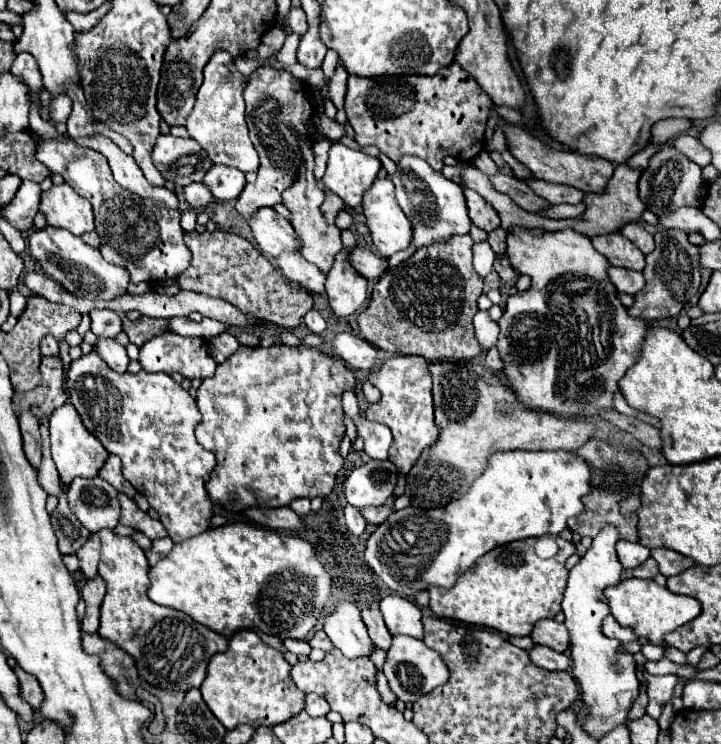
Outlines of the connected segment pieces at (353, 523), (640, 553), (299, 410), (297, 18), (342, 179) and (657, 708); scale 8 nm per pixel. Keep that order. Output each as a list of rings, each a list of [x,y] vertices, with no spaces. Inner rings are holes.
[[[347,504],[347,506],[345,506],[345,520],[347,520],[347,528],[351,530],[351,534],[353,534],[353,536],[361,536],[361,534],[365,532],[367,522],[365,522],[365,518],[361,518],[359,510],[357,510],[357,508],[353,508],[351,504]]]
[[[621,540],[621,542],[617,542],[617,556],[619,556],[619,562],[623,568],[635,568],[649,558],[649,548],[641,546],[639,542]]]
[[[239,346],[237,352],[233,352],[223,364],[217,366],[215,374],[211,378],[205,378],[203,384],[197,390],[197,406],[199,412],[203,414],[201,422],[195,426],[195,436],[197,442],[205,448],[211,450],[217,456],[217,466],[209,478],[207,492],[209,498],[217,504],[221,504],[227,512],[245,512],[247,508],[281,508],[281,506],[289,506],[293,500],[297,498],[313,498],[313,496],[327,496],[333,486],[335,486],[335,478],[337,472],[343,468],[343,456],[339,454],[339,442],[341,436],[345,432],[343,426],[343,408],[341,408],[341,394],[345,388],[355,388],[355,376],[353,372],[339,360],[333,358],[317,348],[311,346],[271,346],[271,348],[251,348],[251,346]]]
[[[301,6],[291,8],[289,14],[285,16],[285,24],[287,24],[293,32],[297,32],[297,34],[305,34],[305,30],[307,30],[307,20],[305,20],[303,8],[301,8]]]
[[[337,142],[329,150],[329,162],[321,182],[327,190],[337,194],[345,206],[357,208],[361,206],[365,190],[375,182],[379,168],[379,158]]]
[[[645,674],[647,680],[647,696],[649,696],[649,704],[647,704],[647,714],[655,720],[659,720],[663,706],[669,702],[673,688],[677,684],[677,676],[667,674],[667,676],[651,676]]]

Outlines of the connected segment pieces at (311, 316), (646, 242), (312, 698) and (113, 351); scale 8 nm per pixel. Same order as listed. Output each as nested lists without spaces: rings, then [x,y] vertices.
[[[309,310],[309,312],[303,316],[303,320],[305,320],[307,328],[309,328],[311,332],[315,332],[315,334],[323,334],[323,330],[327,328],[325,320],[321,318],[321,314],[319,314],[317,310]]]
[[[627,224],[621,230],[623,236],[627,236],[643,254],[649,254],[655,246],[653,246],[653,236],[641,226],[641,224]]]
[[[307,694],[307,702],[305,702],[305,710],[311,714],[311,716],[325,716],[329,712],[329,704],[323,696],[319,694]]]
[[[99,336],[97,344],[95,344],[95,350],[111,370],[115,370],[115,372],[125,372],[127,370],[127,364],[129,364],[127,350],[115,338]]]

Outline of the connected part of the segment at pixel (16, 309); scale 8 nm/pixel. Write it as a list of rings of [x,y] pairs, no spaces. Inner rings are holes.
[[[11,292],[11,314],[15,316],[15,318],[19,318],[19,314],[25,310],[25,306],[27,306],[27,296],[23,296],[23,294],[19,294],[19,292]]]

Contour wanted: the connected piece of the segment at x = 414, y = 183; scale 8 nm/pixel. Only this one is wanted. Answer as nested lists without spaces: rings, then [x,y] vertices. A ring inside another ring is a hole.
[[[403,156],[397,162],[395,174],[391,174],[391,180],[395,184],[397,204],[407,214],[413,226],[413,242],[409,250],[403,250],[401,254],[393,254],[389,258],[389,268],[395,268],[399,262],[409,258],[417,248],[429,246],[429,242],[435,240],[449,240],[453,234],[467,234],[471,228],[471,220],[467,216],[467,206],[463,198],[463,190],[459,184],[445,178],[441,172],[433,170],[425,160],[419,156]]]

